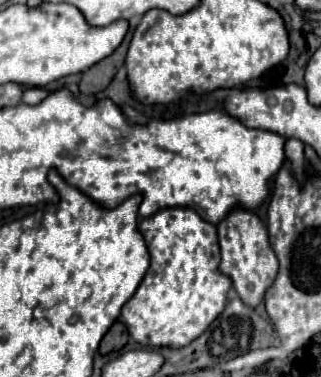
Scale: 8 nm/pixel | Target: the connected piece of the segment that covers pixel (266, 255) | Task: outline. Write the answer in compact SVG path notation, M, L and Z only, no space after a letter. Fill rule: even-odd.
M233 210L221 224L217 224L221 242L221 266L219 270L233 280L233 288L247 306L257 306L265 298L265 290L275 282L279 262L269 246L267 228L263 222L247 210Z

